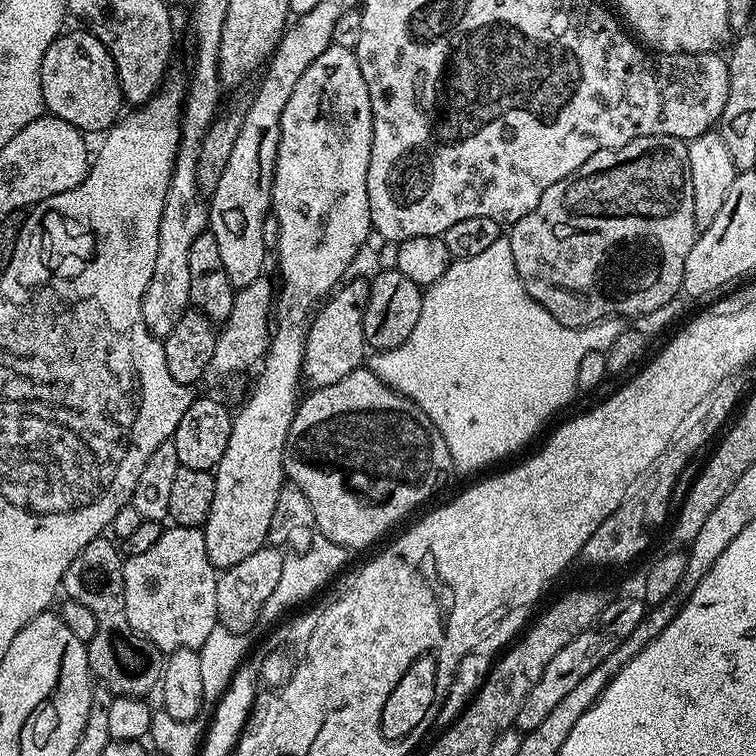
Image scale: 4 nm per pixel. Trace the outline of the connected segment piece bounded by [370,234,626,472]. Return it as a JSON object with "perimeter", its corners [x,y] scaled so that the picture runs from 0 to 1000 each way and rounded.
{"perimeter":[[[663,310],[659,320],[652,320],[639,336],[631,336],[627,341],[599,343],[593,351],[590,362],[585,362],[579,373],[565,377],[558,399],[558,417],[553,421],[553,431],[542,437],[542,447],[537,447],[525,460],[499,464],[493,470],[497,472],[493,474],[492,481],[489,476],[489,489],[499,500],[509,503],[522,519],[541,524],[563,546],[569,558],[574,558],[574,563],[582,570],[595,595],[599,620],[610,619],[614,624],[630,624],[634,619],[640,619],[644,614],[651,614],[655,608],[661,608],[665,603],[685,597],[739,540],[749,538],[755,532],[757,522],[765,519],[765,487],[770,480],[770,474],[774,474],[775,468],[780,468],[782,464],[803,467],[812,447],[817,447],[817,442],[823,442],[827,437],[827,425],[820,421],[794,423],[790,429],[779,429],[776,434],[749,434],[739,429],[716,402],[706,399],[701,389],[696,389],[685,368],[685,357],[680,352],[680,331],[675,331],[672,312]]]}

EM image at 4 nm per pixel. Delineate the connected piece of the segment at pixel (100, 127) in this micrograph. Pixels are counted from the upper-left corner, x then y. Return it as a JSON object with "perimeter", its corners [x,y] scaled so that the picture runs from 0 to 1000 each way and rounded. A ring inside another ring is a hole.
{"perimeter":[[[115,40],[89,42],[75,48],[56,77],[53,107],[58,142],[67,152],[82,156],[82,161],[93,161],[112,177],[120,177],[120,175],[136,177],[155,163],[157,153],[153,152],[159,148],[159,138],[161,139],[159,106],[153,102],[153,89],[147,71],[143,70],[143,63],[128,48]]]}

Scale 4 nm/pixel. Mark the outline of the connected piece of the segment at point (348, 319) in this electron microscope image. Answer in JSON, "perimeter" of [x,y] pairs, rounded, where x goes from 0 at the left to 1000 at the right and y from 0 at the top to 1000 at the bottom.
{"perimeter":[[[466,370],[460,377],[446,380],[422,403],[421,411],[411,419],[402,442],[402,491],[399,503],[409,515],[425,513],[426,511],[442,511],[442,505],[458,500],[468,488],[478,485],[483,480],[481,466],[484,456],[481,454],[481,415],[480,409],[489,394],[489,374],[483,370]]]}

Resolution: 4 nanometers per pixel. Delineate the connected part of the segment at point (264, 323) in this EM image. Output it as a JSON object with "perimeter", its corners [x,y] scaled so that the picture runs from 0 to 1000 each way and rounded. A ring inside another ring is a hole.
{"perimeter":[[[354,368],[331,373],[331,378],[316,382],[304,410],[304,421],[295,425],[286,446],[283,474],[278,474],[272,497],[278,504],[291,503],[295,497],[307,497],[331,481],[348,478],[357,454],[357,409],[362,402],[362,376]]]}

